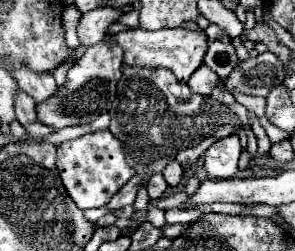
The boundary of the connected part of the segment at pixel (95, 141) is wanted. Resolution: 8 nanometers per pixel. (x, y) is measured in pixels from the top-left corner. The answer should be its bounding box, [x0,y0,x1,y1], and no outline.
[56,130,134,210]

